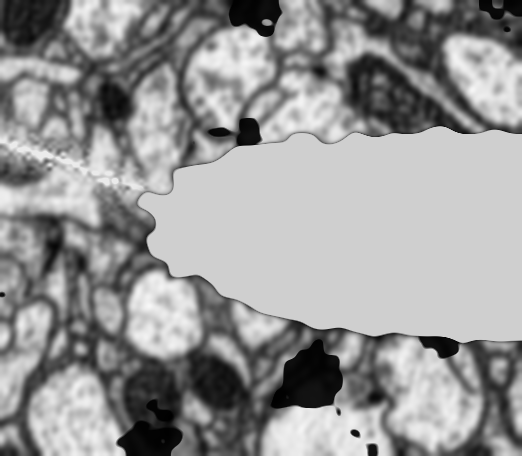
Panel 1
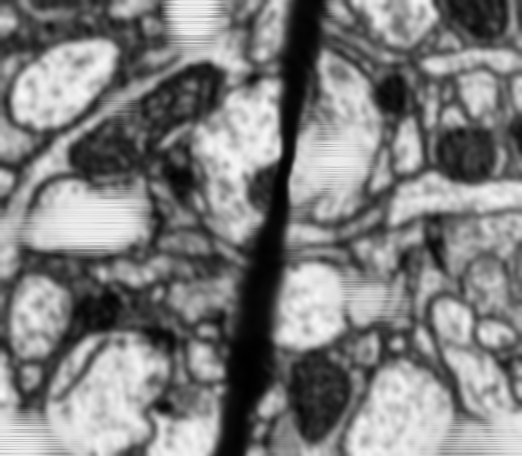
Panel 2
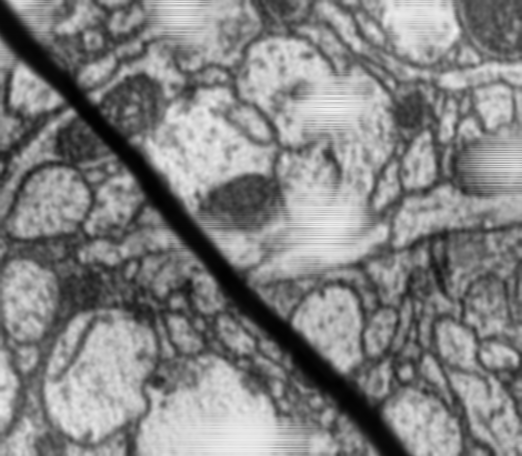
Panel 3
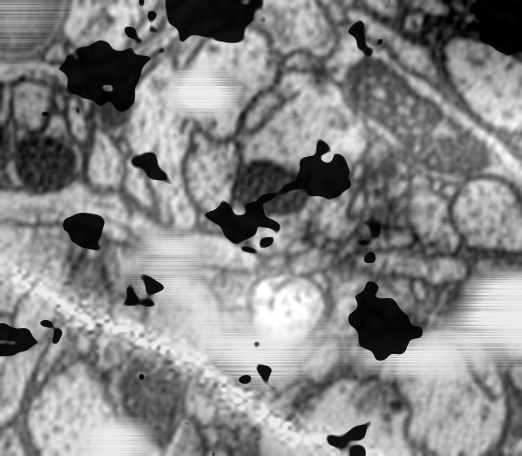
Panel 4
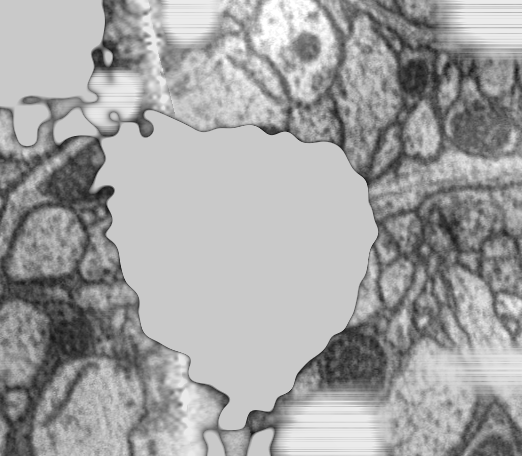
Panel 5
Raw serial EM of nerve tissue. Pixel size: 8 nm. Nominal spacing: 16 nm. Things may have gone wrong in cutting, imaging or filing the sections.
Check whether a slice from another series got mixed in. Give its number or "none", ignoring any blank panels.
none

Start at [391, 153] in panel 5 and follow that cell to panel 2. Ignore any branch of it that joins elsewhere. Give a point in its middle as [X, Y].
[382, 180]

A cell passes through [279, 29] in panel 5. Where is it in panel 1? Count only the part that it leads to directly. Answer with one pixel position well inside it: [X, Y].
[223, 70]

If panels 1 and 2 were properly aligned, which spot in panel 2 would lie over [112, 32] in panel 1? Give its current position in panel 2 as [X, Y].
[385, 22]

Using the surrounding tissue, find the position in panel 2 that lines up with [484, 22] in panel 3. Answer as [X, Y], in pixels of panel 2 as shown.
[464, 8]

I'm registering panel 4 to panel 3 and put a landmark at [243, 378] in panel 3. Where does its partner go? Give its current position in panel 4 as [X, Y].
[313, 407]

